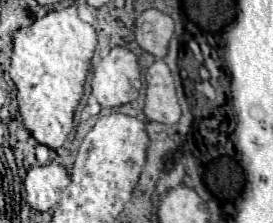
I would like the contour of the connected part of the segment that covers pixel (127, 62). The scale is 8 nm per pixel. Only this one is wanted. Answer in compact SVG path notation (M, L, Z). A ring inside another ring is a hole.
M112 48L92 72L92 96L102 108L118 108L138 98L140 68L136 56L126 48Z

